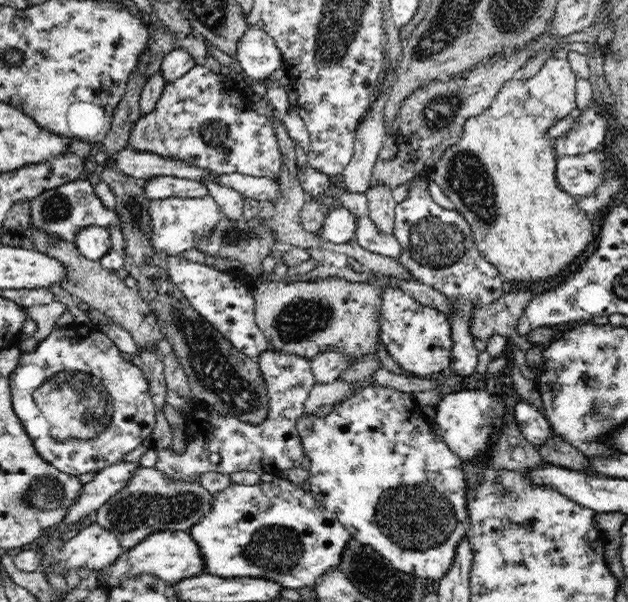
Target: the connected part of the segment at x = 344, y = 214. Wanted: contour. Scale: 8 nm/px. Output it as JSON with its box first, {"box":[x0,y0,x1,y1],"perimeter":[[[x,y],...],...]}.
{"box":[317,205,356,244],"perimeter":[[[342,205],[328,212],[317,235],[322,240],[328,240],[334,244],[346,244],[356,240],[355,232],[355,215]]]}

